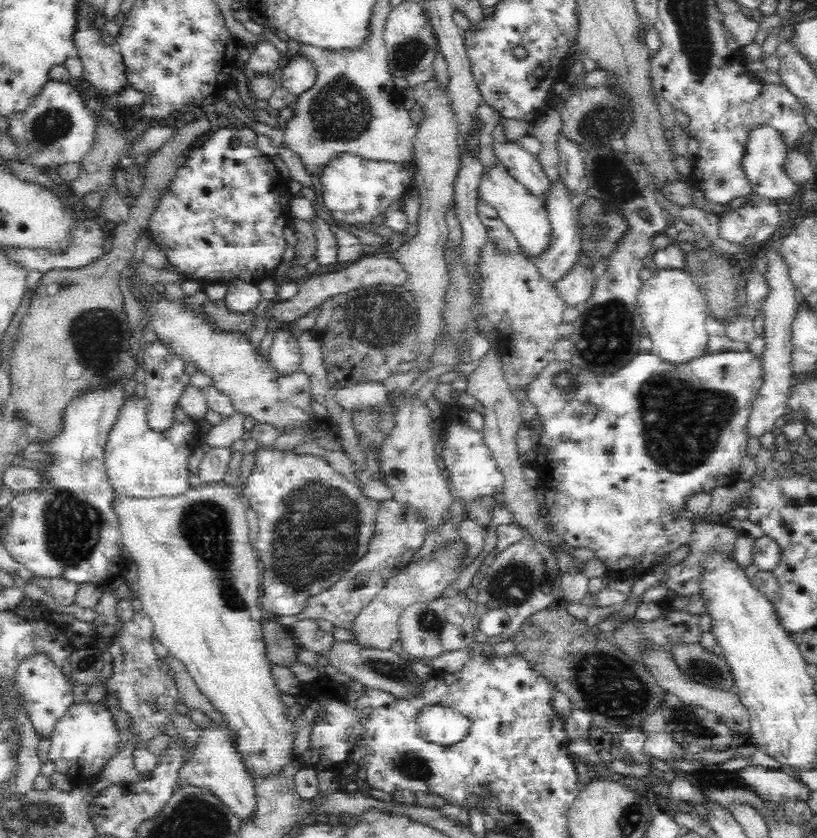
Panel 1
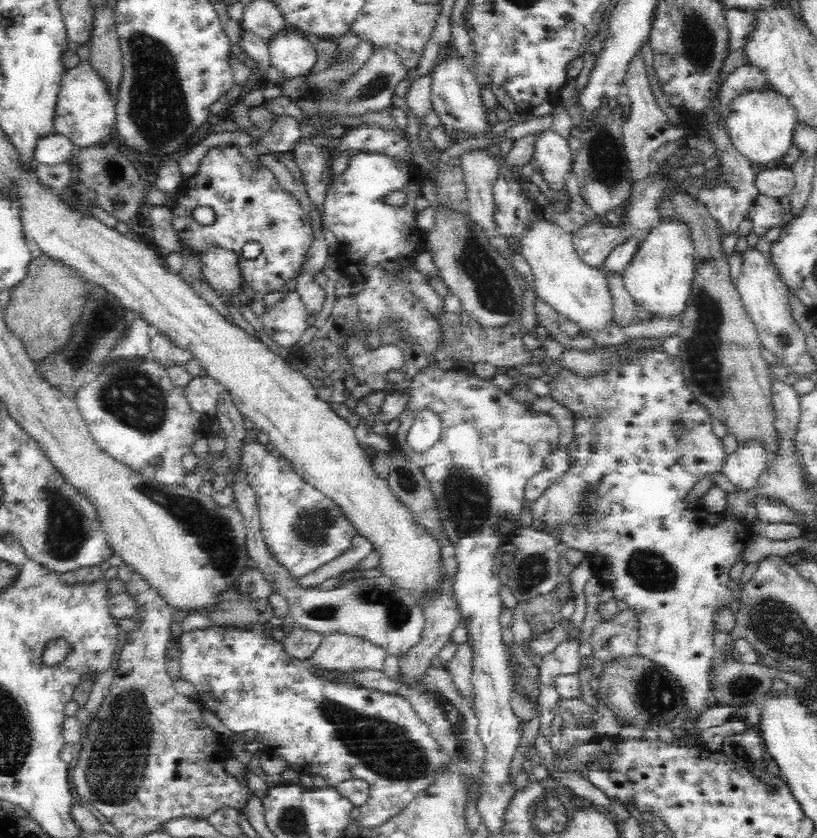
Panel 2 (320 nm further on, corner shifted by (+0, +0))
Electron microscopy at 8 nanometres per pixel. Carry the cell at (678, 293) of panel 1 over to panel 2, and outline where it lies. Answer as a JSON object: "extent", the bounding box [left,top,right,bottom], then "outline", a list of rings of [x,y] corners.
{"extent":[623,220,697,320],"outline":[[[669,220],[660,221],[658,227],[650,230],[640,250],[635,253],[623,273],[623,284],[640,309],[654,318],[676,320],[682,318],[688,307],[694,276],[697,274],[694,259],[694,245],[690,229]]]}

